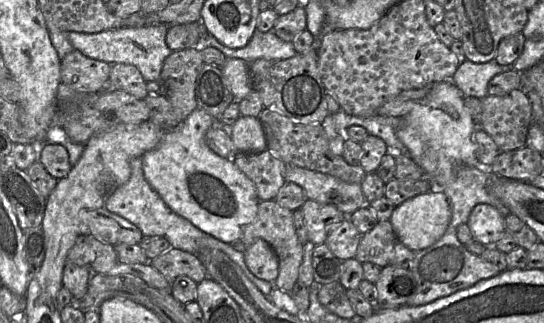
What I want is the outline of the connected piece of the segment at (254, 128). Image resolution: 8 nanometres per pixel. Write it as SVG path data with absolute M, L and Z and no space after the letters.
M240 116L229 128L237 153L258 153L267 149L264 129L260 120L251 116Z

